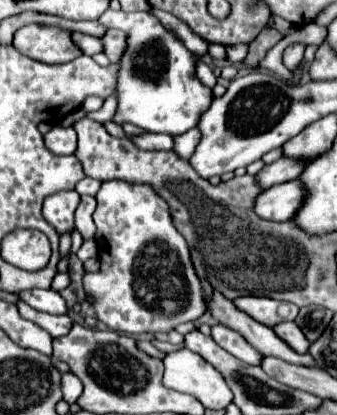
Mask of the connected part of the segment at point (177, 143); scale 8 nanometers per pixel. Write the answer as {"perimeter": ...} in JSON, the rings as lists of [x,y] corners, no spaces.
{"perimeter":[[[197,128],[193,130],[187,130],[185,134],[179,134],[179,136],[173,136],[173,152],[183,158],[183,160],[189,160],[193,156],[193,150],[197,148],[199,144],[199,138],[201,138],[201,132]]]}

